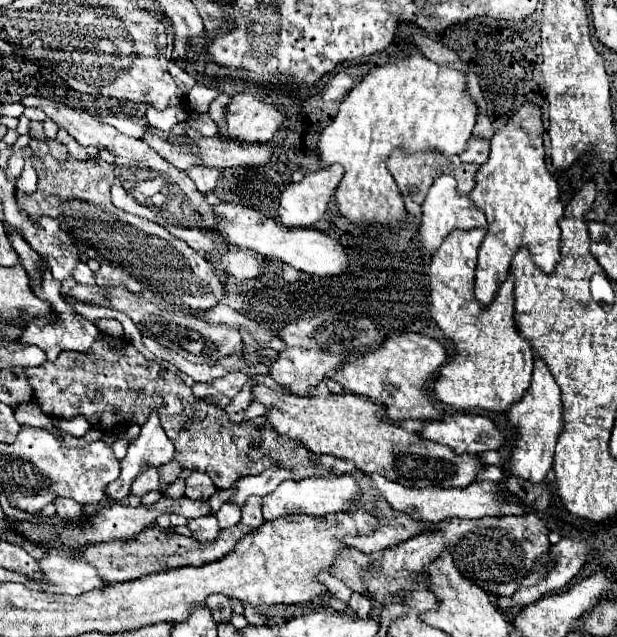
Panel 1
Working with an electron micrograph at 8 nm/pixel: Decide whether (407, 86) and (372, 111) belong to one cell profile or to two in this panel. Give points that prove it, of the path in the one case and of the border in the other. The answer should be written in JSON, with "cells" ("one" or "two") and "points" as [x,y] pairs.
{"cells":"one","points":[[390,97]]}

